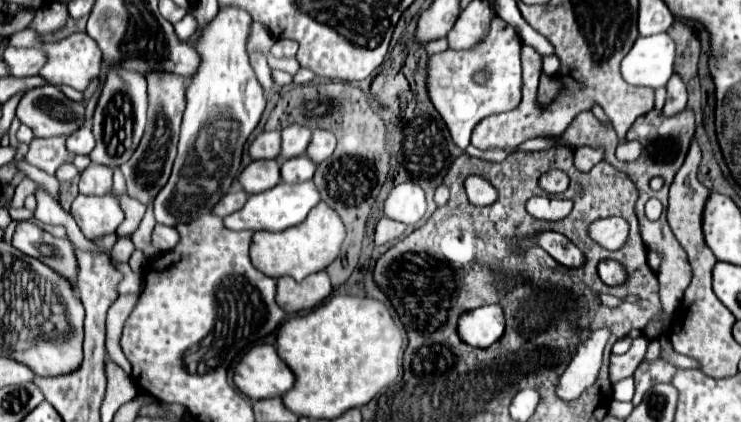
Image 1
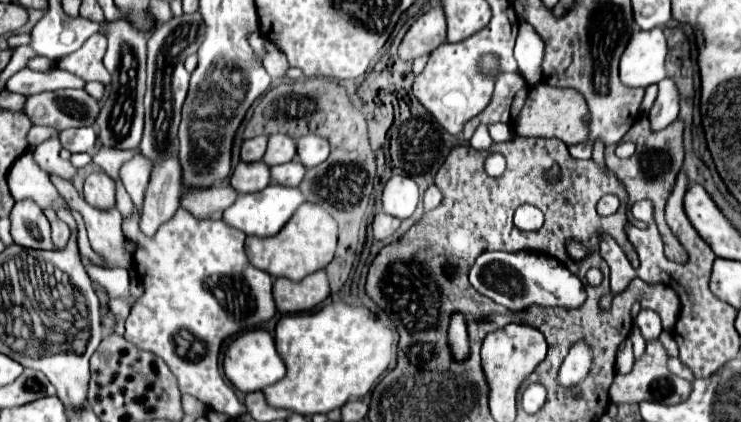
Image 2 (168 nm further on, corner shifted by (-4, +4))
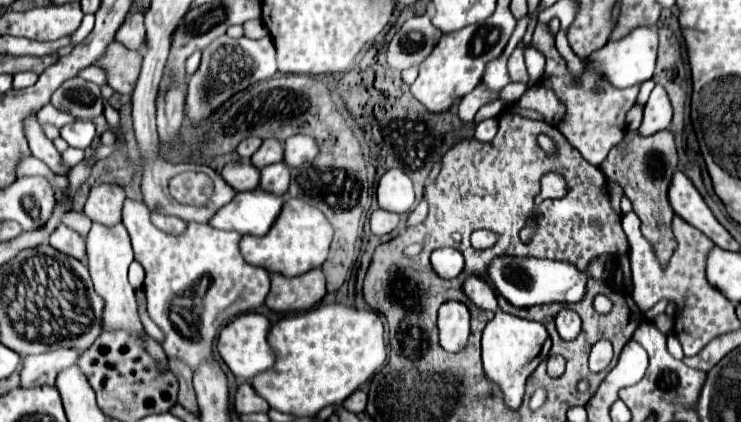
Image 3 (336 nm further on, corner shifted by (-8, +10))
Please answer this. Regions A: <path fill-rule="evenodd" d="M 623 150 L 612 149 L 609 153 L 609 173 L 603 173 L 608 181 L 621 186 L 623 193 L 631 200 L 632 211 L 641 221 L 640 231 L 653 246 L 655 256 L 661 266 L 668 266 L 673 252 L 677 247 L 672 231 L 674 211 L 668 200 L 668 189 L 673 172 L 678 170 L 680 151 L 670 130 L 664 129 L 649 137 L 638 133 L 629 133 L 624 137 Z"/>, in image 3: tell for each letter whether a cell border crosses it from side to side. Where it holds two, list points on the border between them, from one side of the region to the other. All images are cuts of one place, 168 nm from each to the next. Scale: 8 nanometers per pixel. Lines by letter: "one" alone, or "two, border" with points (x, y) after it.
A: one

